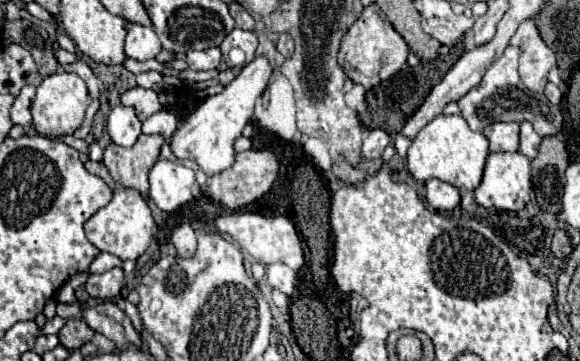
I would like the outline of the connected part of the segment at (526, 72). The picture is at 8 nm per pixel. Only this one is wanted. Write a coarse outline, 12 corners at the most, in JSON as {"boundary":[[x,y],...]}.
{"boundary":[[535,19],[517,27],[519,77],[543,93],[555,53],[543,43]]}

